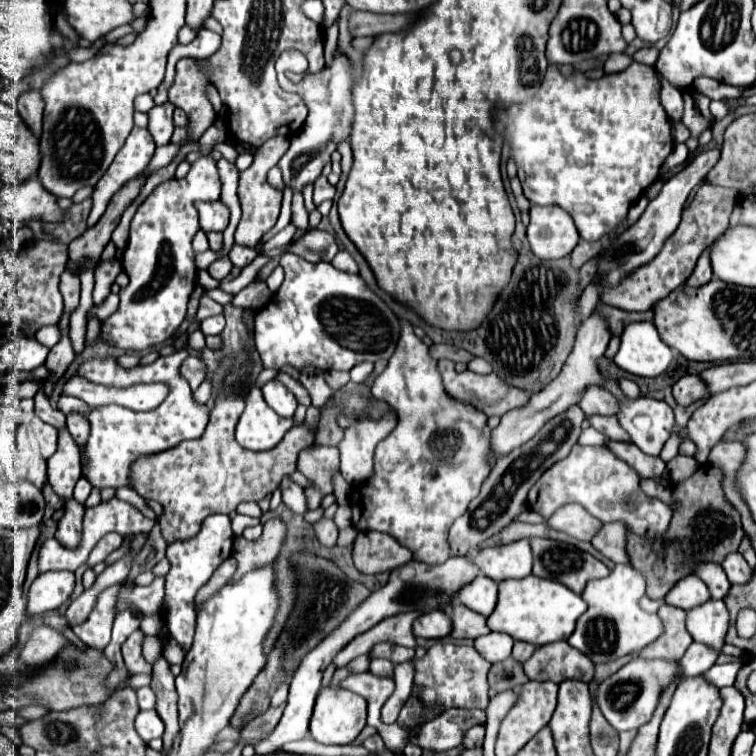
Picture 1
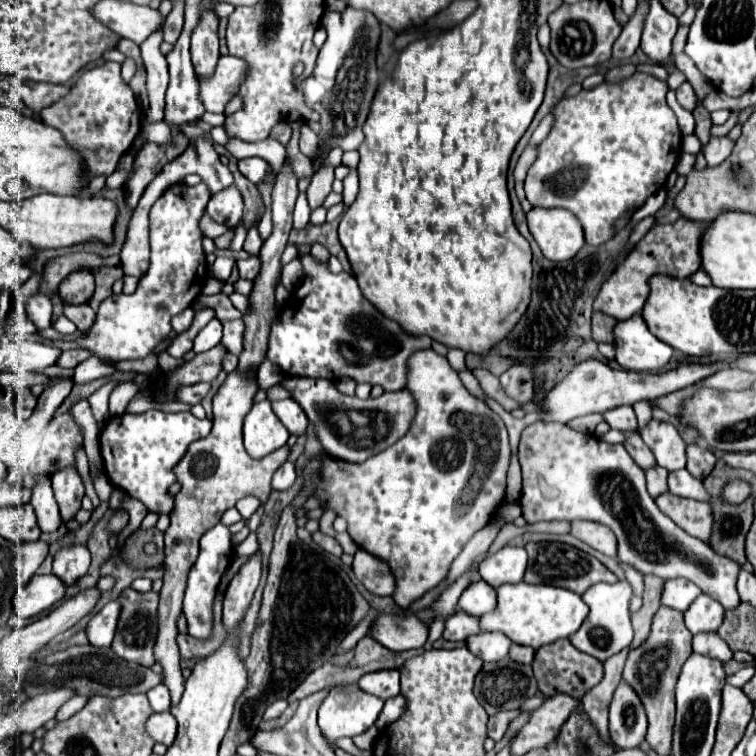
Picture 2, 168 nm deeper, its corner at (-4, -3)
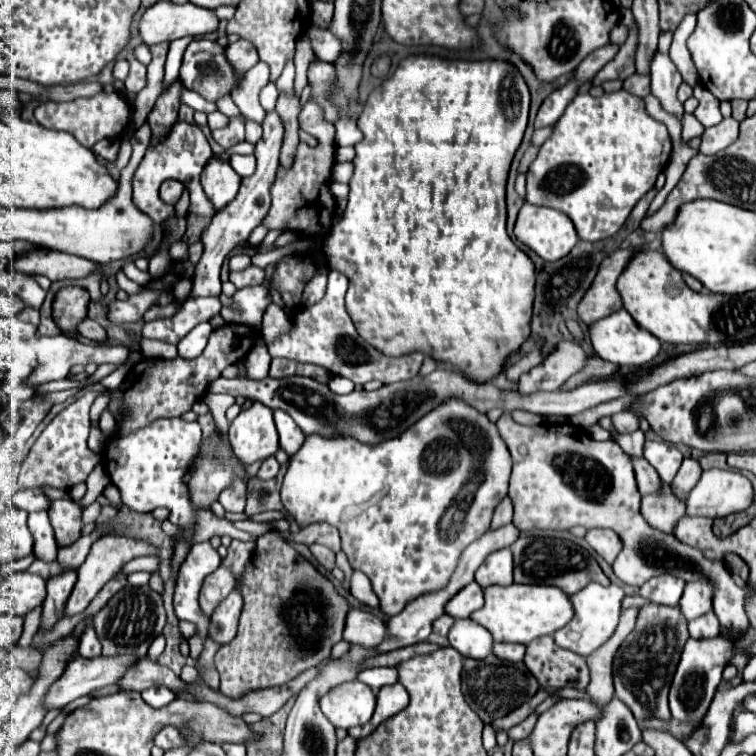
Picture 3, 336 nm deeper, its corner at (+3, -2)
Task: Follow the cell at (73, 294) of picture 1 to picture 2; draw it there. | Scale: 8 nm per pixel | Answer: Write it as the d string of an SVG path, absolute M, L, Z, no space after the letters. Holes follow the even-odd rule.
M65 304L65 316L71 322L75 322L77 330L81 330L81 332L87 332L95 320L95 312L91 310L89 304L83 304L83 306L67 306Z

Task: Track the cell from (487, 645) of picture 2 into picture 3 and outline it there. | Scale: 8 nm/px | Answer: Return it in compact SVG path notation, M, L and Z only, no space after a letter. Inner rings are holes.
M458 619L448 639L450 639L450 645L464 657L486 659L488 655L492 655L494 641L490 631L486 631L482 625L474 623L472 619Z

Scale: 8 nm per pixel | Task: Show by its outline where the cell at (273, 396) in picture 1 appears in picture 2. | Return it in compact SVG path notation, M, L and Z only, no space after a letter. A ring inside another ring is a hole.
M279 400L279 402L273 402L273 412L277 414L277 418L285 424L285 428L295 434L295 436L303 436L309 422L307 422L307 416L305 412L301 410L301 406L295 402L295 400Z

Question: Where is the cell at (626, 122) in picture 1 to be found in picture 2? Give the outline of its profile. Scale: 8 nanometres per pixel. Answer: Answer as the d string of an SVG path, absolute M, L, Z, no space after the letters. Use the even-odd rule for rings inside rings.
M633 74L631 78L623 80L621 84L599 84L591 90L581 90L577 96L573 98L561 98L557 102L557 106L553 108L553 114L555 114L555 124L549 132L549 136L541 142L539 146L539 156L537 160L533 162L533 166L529 168L527 172L527 178L525 178L525 194L527 194L527 200L531 202L532 208L567 208L571 210L583 224L583 232L585 232L585 240L587 244L591 246L599 246L603 242L607 242L609 238L615 236L615 222L625 216L629 210L639 210L645 200L655 194L667 180L667 176L673 172L677 160L679 160L679 152L681 152L681 130L677 126L677 118L673 114L673 110L667 106L665 102L665 94L667 94L667 84L649 76L649 74Z

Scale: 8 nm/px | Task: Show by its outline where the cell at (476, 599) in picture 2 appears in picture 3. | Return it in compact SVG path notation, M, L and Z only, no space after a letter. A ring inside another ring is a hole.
M472 581L462 591L458 591L458 595L454 595L454 599L446 605L446 613L454 615L456 619L462 619L468 617L472 611L480 609L482 605L484 605L484 591L476 581Z

